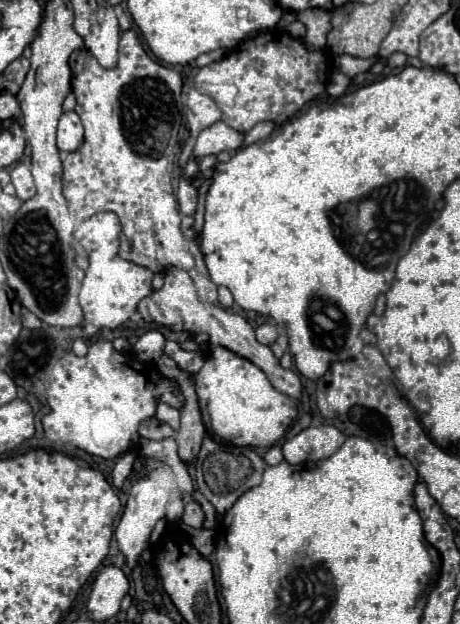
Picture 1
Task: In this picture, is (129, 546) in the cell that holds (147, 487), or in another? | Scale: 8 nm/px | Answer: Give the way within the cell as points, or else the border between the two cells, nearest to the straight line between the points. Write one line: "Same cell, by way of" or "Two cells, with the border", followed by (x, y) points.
Same cell, by way of (141, 517)

